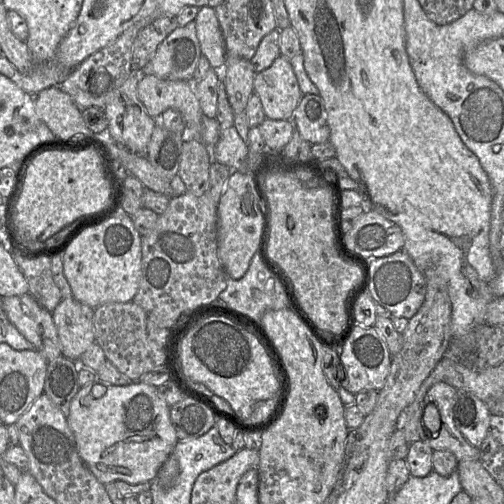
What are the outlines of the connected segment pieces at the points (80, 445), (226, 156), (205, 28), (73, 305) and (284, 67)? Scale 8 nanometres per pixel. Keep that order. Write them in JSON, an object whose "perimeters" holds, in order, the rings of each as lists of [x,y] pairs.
{"perimeters":[[[[97,377],[80,387],[72,399],[68,426],[74,435],[80,458],[100,483],[105,485],[117,480],[129,484],[150,482],[173,452],[179,439],[171,422],[170,406],[159,397],[157,388],[141,381],[116,386]]],[[[234,126],[220,128],[219,140],[213,150],[215,161],[228,166],[232,171],[246,171],[248,153],[248,145]]],[[[201,7],[195,18],[195,23],[202,55],[208,59],[211,67],[221,71],[222,75],[227,54],[215,9]]],[[[74,297],[62,299],[51,313],[64,357],[78,361],[95,343],[94,309]]],[[[280,55],[270,67],[256,73],[253,87],[266,118],[292,120],[303,94],[288,59]]]]}

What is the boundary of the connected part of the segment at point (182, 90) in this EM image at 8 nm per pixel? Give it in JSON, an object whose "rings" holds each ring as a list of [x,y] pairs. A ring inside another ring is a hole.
{"rings":[[[140,75],[137,94],[148,115],[158,120],[167,109],[180,112],[186,126],[186,136],[201,141],[203,112],[195,95],[192,82],[171,81],[155,75]]]}

